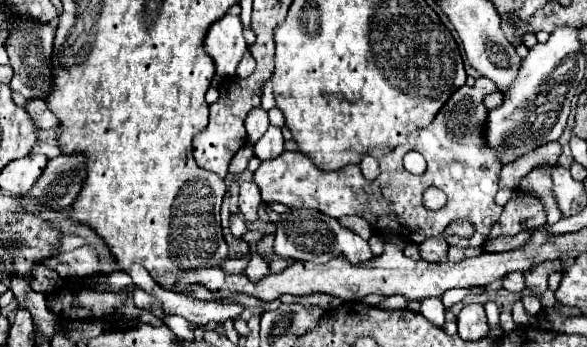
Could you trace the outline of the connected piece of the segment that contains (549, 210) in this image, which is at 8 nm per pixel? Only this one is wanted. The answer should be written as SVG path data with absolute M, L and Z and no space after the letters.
M538 165L526 177L520 179L520 189L524 193L538 197L538 201L542 201L546 215L548 215L548 225L552 225L560 219L560 209L552 195L552 177L550 177L552 169L554 169L554 165Z

